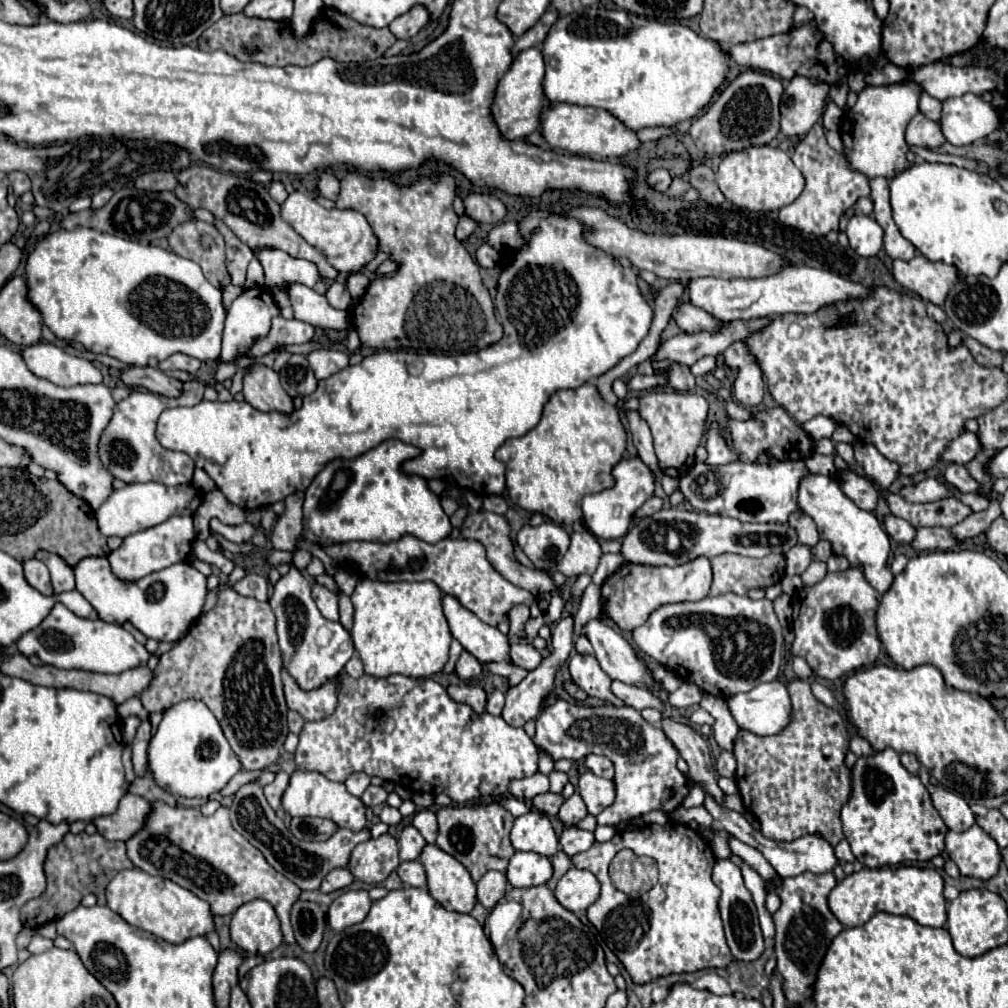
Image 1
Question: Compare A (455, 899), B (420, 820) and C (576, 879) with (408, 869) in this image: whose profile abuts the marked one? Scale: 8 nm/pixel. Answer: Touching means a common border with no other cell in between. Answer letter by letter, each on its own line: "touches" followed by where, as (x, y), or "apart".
A: touches (425, 872)
B: apart
C: apart

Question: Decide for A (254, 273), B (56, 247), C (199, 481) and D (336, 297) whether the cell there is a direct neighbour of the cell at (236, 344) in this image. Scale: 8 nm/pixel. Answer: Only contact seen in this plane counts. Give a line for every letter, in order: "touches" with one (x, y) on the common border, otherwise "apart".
A: touches (255, 287)
B: touches (222, 335)
C: apart
D: apart

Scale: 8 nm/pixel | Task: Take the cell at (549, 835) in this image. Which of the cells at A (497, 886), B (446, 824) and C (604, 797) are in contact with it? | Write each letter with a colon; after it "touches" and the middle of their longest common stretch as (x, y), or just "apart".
A: apart
B: touches (509, 836)
C: apart

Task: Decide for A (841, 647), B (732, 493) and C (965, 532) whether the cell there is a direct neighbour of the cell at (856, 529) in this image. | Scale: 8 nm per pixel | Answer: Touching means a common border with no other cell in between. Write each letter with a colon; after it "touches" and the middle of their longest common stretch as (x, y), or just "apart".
A: touches (866, 579)
B: touches (797, 494)
C: apart

